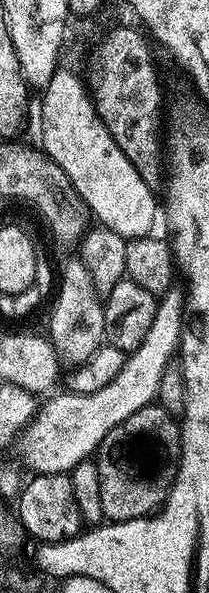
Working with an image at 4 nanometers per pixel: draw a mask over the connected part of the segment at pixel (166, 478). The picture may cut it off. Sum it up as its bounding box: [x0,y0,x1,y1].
[94,405,182,523]

